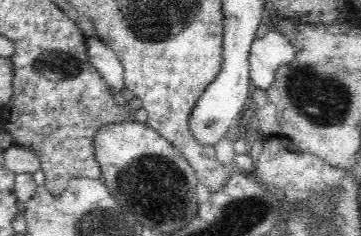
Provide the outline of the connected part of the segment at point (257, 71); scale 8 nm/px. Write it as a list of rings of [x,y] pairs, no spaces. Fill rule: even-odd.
[[[272,26],[267,34],[255,38],[248,57],[253,87],[266,91],[275,81],[275,69],[295,59],[293,44]]]

